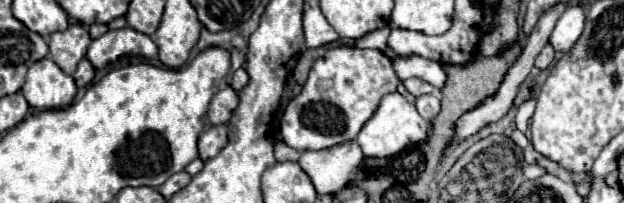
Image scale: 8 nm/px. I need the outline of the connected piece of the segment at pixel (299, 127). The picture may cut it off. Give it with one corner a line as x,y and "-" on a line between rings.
347,45
329,49
313,63
301,93
285,107
279,129
283,143
297,151
321,151
355,141
361,127
373,117
373,111
377,111
377,103
385,95
395,93
399,83
401,79
397,79
393,71
393,61
377,49

